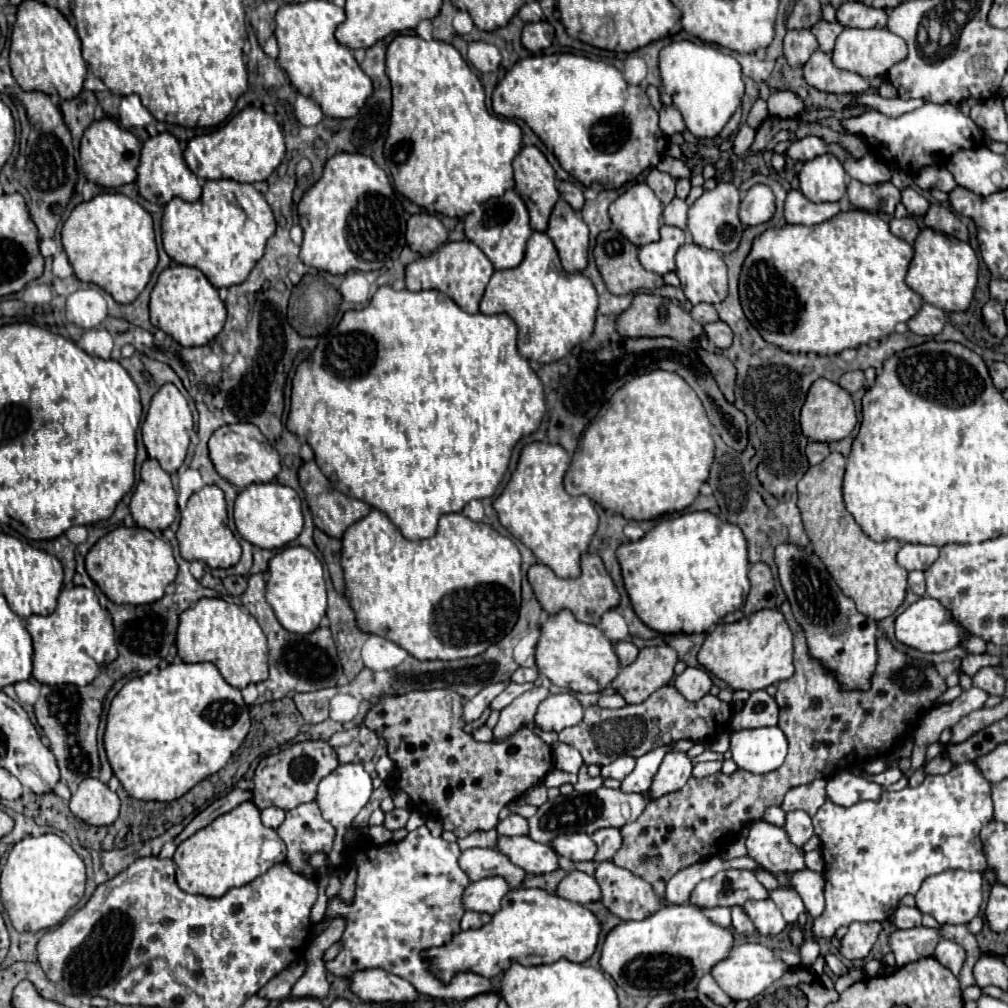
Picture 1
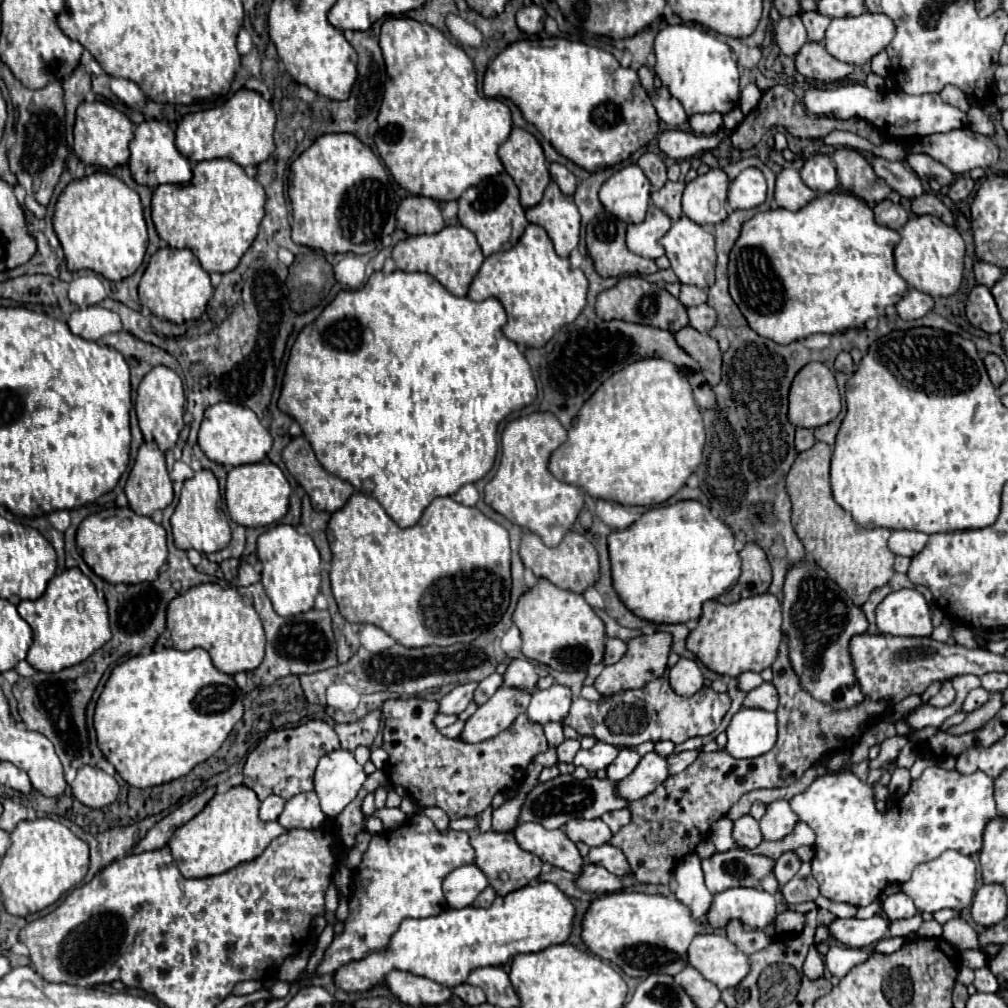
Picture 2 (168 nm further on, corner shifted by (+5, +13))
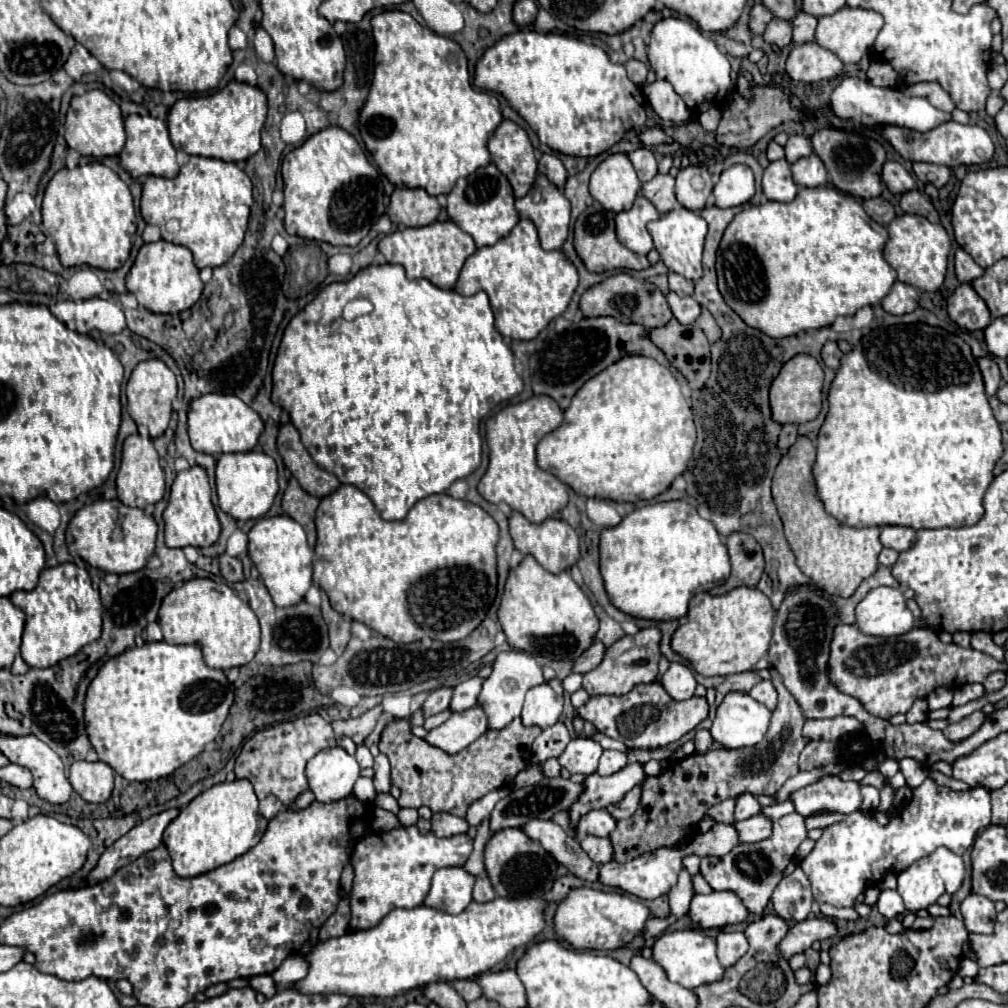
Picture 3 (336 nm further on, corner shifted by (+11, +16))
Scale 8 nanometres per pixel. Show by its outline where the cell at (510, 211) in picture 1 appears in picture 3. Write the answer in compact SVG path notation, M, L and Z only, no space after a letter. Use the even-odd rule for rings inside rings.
M489 164L455 184L455 188L447 194L447 214L463 232L475 240L477 248L493 246L497 240L505 238L519 222L513 202L515 198L509 180L493 164Z

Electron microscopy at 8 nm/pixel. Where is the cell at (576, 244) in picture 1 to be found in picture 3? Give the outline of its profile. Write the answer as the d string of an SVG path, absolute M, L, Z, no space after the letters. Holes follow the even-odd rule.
M537 176L527 196L515 200L521 218L531 218L537 226L545 250L561 250L569 236L569 200L545 176Z

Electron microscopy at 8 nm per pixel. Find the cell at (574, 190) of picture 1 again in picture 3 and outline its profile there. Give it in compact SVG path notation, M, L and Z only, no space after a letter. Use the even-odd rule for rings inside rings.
M543 154L543 158L539 160L539 172L545 174L557 188L563 188L565 180L567 180L567 170L561 164L561 160L553 154Z

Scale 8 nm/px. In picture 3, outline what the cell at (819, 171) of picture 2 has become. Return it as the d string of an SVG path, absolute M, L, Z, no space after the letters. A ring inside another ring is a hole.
M817 154L799 158L791 166L791 172L793 172L793 180L797 186L815 188L815 186L827 184L827 170L825 170L825 164L821 164L821 158Z

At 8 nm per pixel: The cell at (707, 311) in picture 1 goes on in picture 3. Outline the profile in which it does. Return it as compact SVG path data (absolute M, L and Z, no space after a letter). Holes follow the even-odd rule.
M669 272L669 290L673 290L679 296L691 296L693 294L693 282L675 274L675 272Z

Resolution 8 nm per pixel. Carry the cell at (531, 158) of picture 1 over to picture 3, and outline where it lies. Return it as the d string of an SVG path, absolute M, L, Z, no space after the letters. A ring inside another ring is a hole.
M503 120L489 138L491 162L507 176L515 190L515 198L529 192L537 178L535 150L527 132L511 120Z

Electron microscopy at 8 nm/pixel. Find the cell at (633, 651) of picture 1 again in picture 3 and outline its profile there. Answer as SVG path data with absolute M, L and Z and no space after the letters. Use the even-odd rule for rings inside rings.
M595 640L593 642L593 646L581 656L581 658L577 658L575 660L575 666L573 666L573 670L575 672L581 672L581 674L585 674L585 672L589 672L589 670L593 670L595 666L599 666L601 664L601 660L603 660L603 656L605 656L605 646L603 646L603 642L599 642L599 640Z

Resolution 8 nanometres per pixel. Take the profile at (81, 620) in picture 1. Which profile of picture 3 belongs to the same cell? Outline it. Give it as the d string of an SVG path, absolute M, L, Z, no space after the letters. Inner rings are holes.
M71 562L45 568L37 588L31 592L13 592L11 602L25 612L21 658L33 668L55 666L59 660L77 654L85 644L101 636L103 604L99 592L93 590L91 580Z

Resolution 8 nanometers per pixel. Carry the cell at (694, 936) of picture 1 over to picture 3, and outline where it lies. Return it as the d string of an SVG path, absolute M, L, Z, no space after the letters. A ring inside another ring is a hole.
M577 888L571 890L569 896L559 904L555 914L555 932L577 950L617 950L641 936L649 918L649 906L639 900L631 900L625 894Z

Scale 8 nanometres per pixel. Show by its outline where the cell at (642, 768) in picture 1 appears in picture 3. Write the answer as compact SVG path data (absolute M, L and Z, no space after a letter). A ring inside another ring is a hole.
M605 750L603 752L603 756L599 758L599 768L597 768L597 772L601 774L601 776L609 776L609 774L615 774L615 772L619 772L623 766L627 766L627 756L623 754L623 752L619 752L619 750Z

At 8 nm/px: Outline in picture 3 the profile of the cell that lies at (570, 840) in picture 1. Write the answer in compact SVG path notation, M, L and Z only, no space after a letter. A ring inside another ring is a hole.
M593 810L577 822L581 836L609 836L615 830L615 820L607 810Z

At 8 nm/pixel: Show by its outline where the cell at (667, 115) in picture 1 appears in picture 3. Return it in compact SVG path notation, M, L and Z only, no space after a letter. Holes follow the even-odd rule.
M655 80L651 84L645 84L642 92L649 100L649 104L663 120L669 120L673 124L683 124L691 118L689 108L685 102L675 94L673 86L667 80Z

